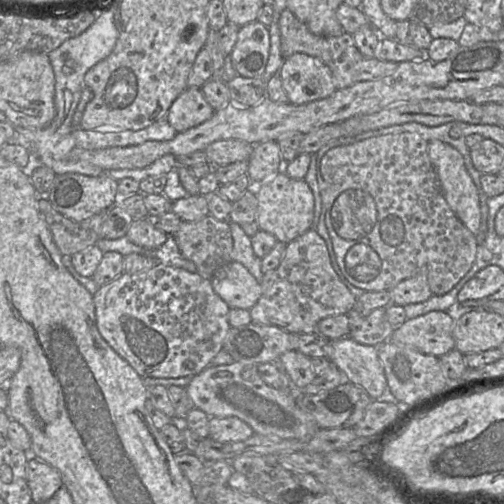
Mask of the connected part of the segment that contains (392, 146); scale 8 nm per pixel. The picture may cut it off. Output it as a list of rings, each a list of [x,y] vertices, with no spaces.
[[[418,133],[385,134],[333,147],[320,160],[317,170],[317,184],[321,195],[321,215],[319,221],[324,221],[324,225],[329,233],[336,263],[341,274],[350,284],[359,289],[368,292],[390,292],[398,283],[414,276],[422,266],[425,266],[427,268],[430,289],[434,295],[441,296],[450,292],[473,266],[479,247],[476,235],[461,222],[448,205],[434,166],[429,158],[428,141]]]

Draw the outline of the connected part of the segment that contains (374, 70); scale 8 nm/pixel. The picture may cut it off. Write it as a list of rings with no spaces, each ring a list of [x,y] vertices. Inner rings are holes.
[[[288,9],[281,12],[279,31],[283,59],[295,53],[306,54],[319,59],[330,69],[332,82],[336,89],[344,89],[358,82],[378,80],[391,75],[398,65],[393,62],[364,57],[357,49],[351,34],[343,33],[337,37],[322,37],[311,33]]]

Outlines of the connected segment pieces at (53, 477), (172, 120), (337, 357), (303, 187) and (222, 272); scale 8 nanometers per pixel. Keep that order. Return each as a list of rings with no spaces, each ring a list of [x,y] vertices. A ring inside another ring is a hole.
[[[36,457],[27,461],[26,477],[34,503],[46,502],[64,486],[59,471]]]
[[[187,87],[172,103],[165,120],[180,133],[207,121],[214,112],[200,88]]]
[[[349,337],[329,341],[328,359],[345,375],[349,383],[364,389],[371,399],[387,396],[387,379],[378,357],[377,346],[360,344]]]
[[[280,171],[254,188],[257,199],[257,222],[260,230],[272,234],[278,242],[289,243],[312,228],[314,194],[304,179],[294,179]]]
[[[236,261],[218,268],[210,278],[213,290],[230,308],[250,310],[261,296],[260,282]]]

